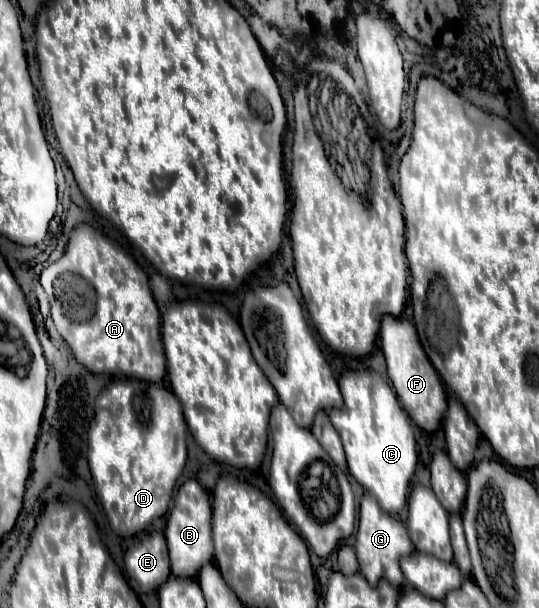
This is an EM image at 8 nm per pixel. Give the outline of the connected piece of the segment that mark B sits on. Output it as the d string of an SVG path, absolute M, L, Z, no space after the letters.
M188 479L176 493L174 507L170 511L164 537L170 553L172 575L176 577L196 577L198 571L214 559L212 555L212 509L206 491L196 479Z

